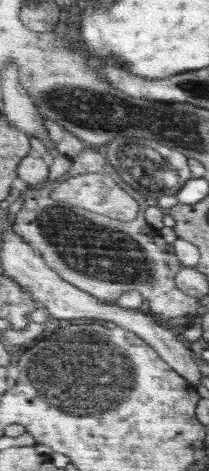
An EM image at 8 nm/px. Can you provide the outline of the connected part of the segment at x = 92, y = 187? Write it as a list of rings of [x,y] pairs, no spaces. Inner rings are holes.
[[[86,173],[65,180],[54,190],[51,199],[122,221],[134,220],[138,212],[138,203],[132,196],[119,188],[110,176],[98,173]]]

